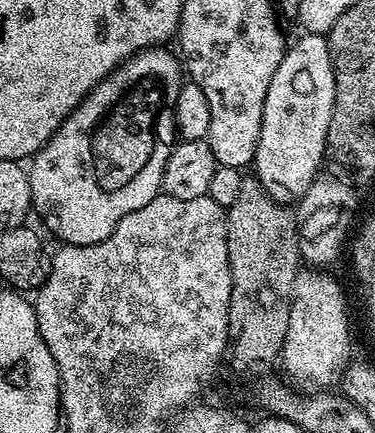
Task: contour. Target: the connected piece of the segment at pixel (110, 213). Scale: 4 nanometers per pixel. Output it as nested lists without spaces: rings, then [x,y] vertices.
[[[152,47],[133,54],[85,95],[85,99],[61,123],[61,127],[29,161],[29,187],[34,212],[43,225],[65,245],[101,243],[137,207],[160,196],[165,163],[177,144],[175,104],[185,73],[181,61],[167,47]]]

